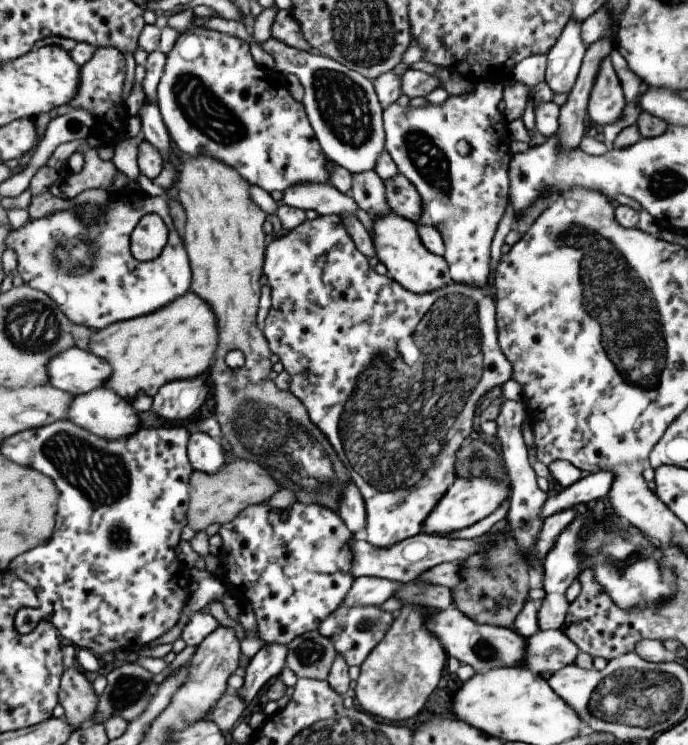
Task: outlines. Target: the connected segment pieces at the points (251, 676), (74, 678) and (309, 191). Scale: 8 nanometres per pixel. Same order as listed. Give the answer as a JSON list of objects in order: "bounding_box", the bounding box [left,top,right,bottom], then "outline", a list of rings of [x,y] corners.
[{"bounding_box":[236,644,287,707],"outline":[[[264,644],[262,648],[248,661],[243,671],[243,685],[236,690],[247,707],[254,696],[266,686],[266,682],[274,676],[278,677],[285,668],[287,645]]]},{"bounding_box":[57,665,99,729],"outline":[[[75,665],[63,670],[57,697],[65,710],[64,717],[75,729],[82,727],[84,721],[93,719],[93,714],[97,713],[99,696]]]},{"bounding_box":[284,183,358,215],"outline":[[[302,183],[284,190],[284,202],[302,210],[314,210],[319,215],[351,215],[358,208],[356,201],[341,193],[332,183]]]}]

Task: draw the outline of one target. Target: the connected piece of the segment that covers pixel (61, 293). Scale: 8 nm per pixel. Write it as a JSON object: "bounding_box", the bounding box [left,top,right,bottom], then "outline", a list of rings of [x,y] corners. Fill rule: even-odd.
{"bounding_box":[5,187,192,331],"outline":[[[124,187],[119,193],[111,194],[107,204],[102,208],[105,208],[105,213],[101,214],[99,225],[94,223],[87,225],[72,206],[49,213],[42,218],[30,218],[22,228],[11,229],[5,240],[7,248],[15,253],[18,261],[17,273],[26,285],[47,294],[75,325],[87,326],[97,331],[111,324],[161,309],[162,306],[186,294],[192,282],[192,272],[190,272],[184,240],[170,216],[169,204],[165,197],[153,197],[142,189]],[[148,213],[156,213],[162,217],[169,235],[166,246],[158,258],[151,261],[139,261],[132,256],[130,250],[131,234],[142,216]]]}

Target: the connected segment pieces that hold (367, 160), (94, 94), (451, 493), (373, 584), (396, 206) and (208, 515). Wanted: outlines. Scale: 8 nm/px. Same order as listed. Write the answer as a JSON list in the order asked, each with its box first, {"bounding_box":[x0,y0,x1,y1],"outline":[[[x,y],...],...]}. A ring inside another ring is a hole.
[{"bounding_box":[260,37,385,174],"outline":[[[270,37],[260,46],[275,59],[275,70],[284,75],[295,74],[300,79],[305,90],[302,104],[325,156],[352,174],[373,169],[377,156],[380,156],[380,152],[385,148],[383,108],[379,103],[373,81],[333,58],[320,54],[314,55],[310,51],[301,51],[285,45],[274,37]]]},{"bounding_box":[50,47,130,145],"outline":[[[100,47],[95,49],[94,56],[81,66],[81,78],[77,93],[71,101],[54,107],[50,111],[52,119],[65,115],[72,109],[84,109],[95,118],[94,130],[104,143],[115,145],[123,140],[123,133],[128,132],[130,115],[126,110],[125,101],[122,100],[124,90],[124,74],[126,61],[123,52],[114,47]]]},{"bounding_box":[423,477,511,536],"outline":[[[458,477],[434,510],[426,517],[423,532],[427,535],[447,536],[449,532],[462,530],[476,524],[495,510],[498,510],[511,494],[510,484],[504,484],[494,477]]]},{"bounding_box":[342,577,404,606],"outline":[[[356,577],[342,605],[380,606],[393,596],[404,583],[380,577]]]},{"bounding_box":[385,172,422,224],"outline":[[[399,172],[385,180],[386,202],[395,212],[418,224],[422,212],[422,199],[414,185]]]},{"bounding_box":[187,458,282,533],"outline":[[[240,458],[230,459],[223,470],[215,475],[193,472],[189,485],[187,525],[196,533],[204,531],[215,522],[223,525],[234,520],[242,509],[248,505],[268,502],[269,498],[282,488],[264,466]]]}]

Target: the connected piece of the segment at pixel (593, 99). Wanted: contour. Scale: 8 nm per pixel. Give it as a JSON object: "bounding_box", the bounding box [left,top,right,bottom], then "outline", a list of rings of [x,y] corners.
{"bounding_box":[588,57,625,127],"outline":[[[604,57],[590,93],[588,118],[602,127],[612,124],[622,116],[625,104],[620,79],[614,71],[610,57]]]}

